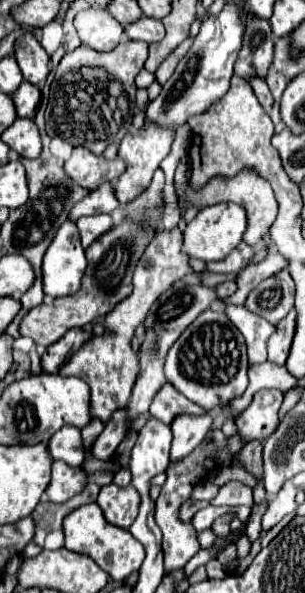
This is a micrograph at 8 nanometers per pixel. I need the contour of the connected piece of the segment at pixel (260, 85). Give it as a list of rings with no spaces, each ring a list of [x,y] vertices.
[[[259,76],[247,78],[247,80],[249,80],[249,86],[253,86],[255,96],[261,100],[261,106],[263,106],[265,110],[269,110],[269,108],[271,108],[271,92],[269,92],[269,88],[267,88],[265,80],[263,80],[263,78],[259,78]]]

